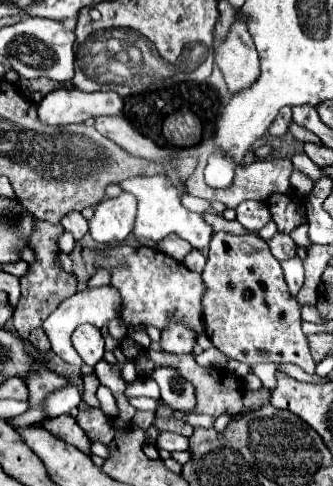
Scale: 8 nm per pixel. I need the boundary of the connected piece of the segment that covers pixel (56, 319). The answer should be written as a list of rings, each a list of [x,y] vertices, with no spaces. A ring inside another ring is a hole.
[[[99,286],[99,288],[85,288],[81,292],[75,292],[71,298],[63,300],[63,304],[59,304],[59,308],[43,322],[43,328],[51,340],[51,346],[53,346],[53,352],[61,358],[65,358],[65,362],[73,364],[79,368],[84,365],[81,356],[77,356],[75,350],[69,350],[71,346],[71,334],[73,330],[79,326],[79,324],[95,324],[97,328],[101,329],[101,326],[113,318],[119,318],[121,316],[121,294],[117,292],[117,288],[111,288],[109,286]]]

